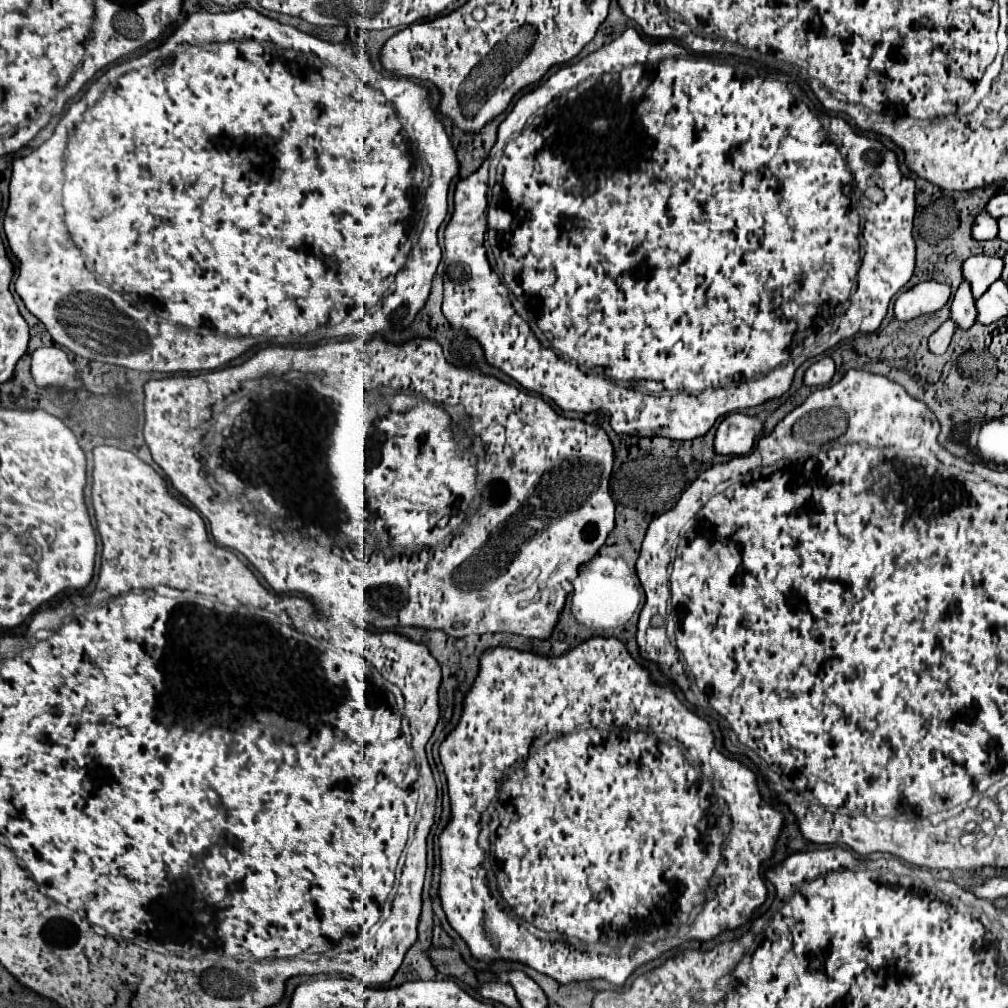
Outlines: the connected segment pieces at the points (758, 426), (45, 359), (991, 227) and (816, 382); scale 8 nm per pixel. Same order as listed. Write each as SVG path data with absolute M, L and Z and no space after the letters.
M729 414L717 428L715 452L719 454L747 454L753 448L755 438L763 432L763 420L759 416Z
M39 348L33 352L31 374L39 386L69 384L75 374L75 366L69 362L61 348Z
M981 212L979 218L975 218L971 228L971 236L975 240L993 240L997 236L997 220L985 212Z
M825 356L807 368L805 384L807 386L823 386L833 378L833 372L835 372L835 364L833 364L831 356Z

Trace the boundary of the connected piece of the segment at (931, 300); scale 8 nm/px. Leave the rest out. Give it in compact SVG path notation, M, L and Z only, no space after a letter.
M935 280L917 284L895 300L895 308L893 308L895 320L907 322L921 314L931 314L949 300L949 294L951 294L949 286Z

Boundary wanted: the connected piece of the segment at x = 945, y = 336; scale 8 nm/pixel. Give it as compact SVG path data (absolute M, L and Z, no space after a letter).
M947 320L945 324L941 324L931 336L929 336L929 350L933 354L943 354L951 342L955 334L955 324L951 320Z

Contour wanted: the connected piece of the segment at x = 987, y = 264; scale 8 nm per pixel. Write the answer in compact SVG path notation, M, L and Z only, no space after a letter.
M971 256L963 262L963 280L969 282L973 298L977 300L983 292L1001 276L1003 262L995 256Z

